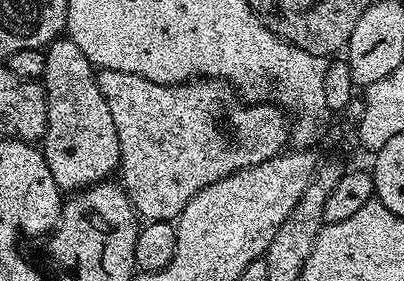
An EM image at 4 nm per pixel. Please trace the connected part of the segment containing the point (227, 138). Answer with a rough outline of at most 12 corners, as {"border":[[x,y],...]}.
{"border":[[103,68],[145,222],[282,155],[291,124],[202,78]]}

